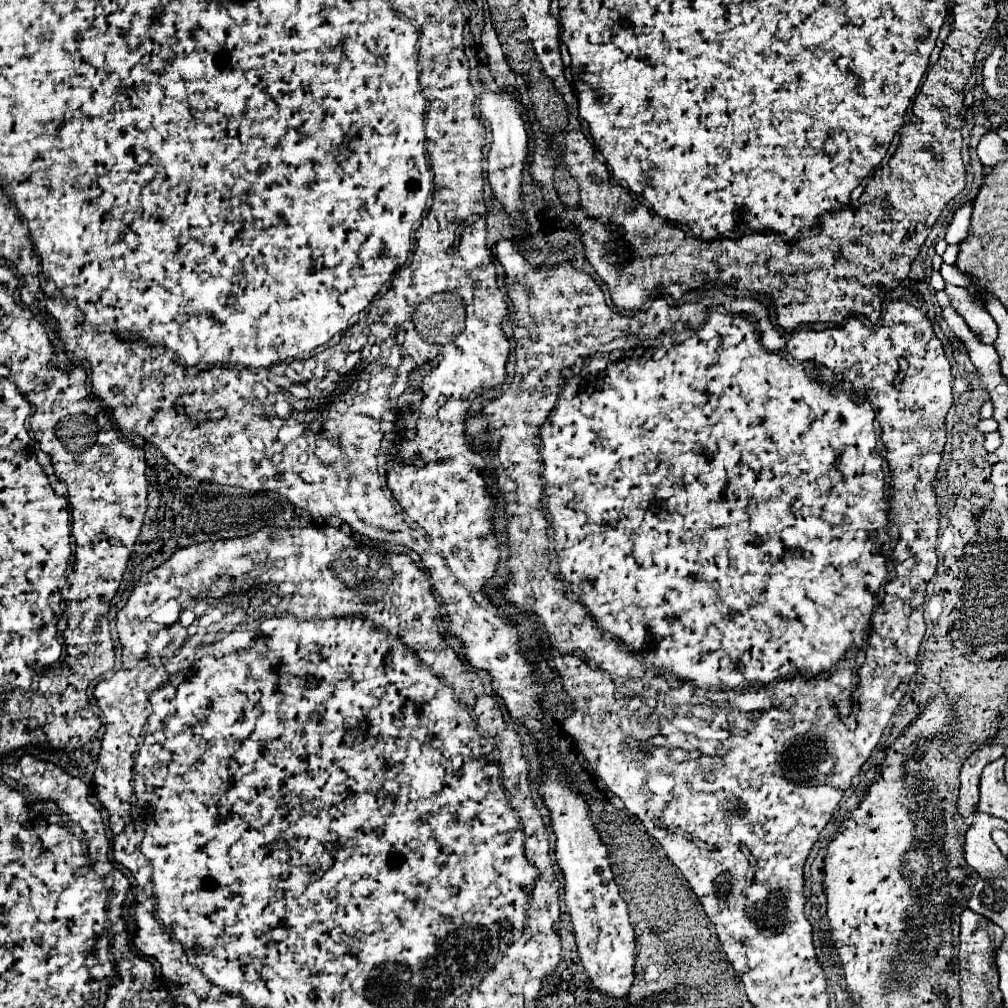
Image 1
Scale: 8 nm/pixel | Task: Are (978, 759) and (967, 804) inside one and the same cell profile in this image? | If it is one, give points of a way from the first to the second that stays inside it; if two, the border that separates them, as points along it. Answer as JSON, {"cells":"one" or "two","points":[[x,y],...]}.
{"cells":"one","points":[[974,771],[965,778]]}

